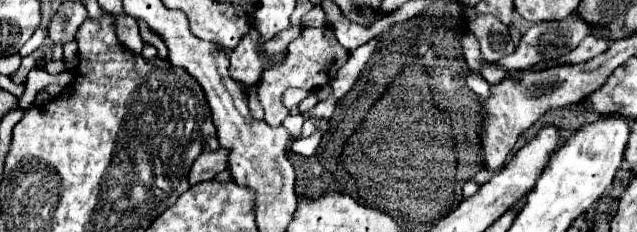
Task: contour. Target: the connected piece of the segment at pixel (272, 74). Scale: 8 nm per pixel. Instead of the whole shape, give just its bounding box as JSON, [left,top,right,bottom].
[257,26,349,126]

